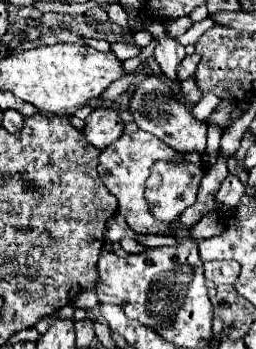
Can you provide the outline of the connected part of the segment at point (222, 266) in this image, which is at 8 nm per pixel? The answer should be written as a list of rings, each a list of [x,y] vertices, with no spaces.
[[[205,262],[205,278],[219,284],[233,284],[237,280],[239,264],[237,262]]]

